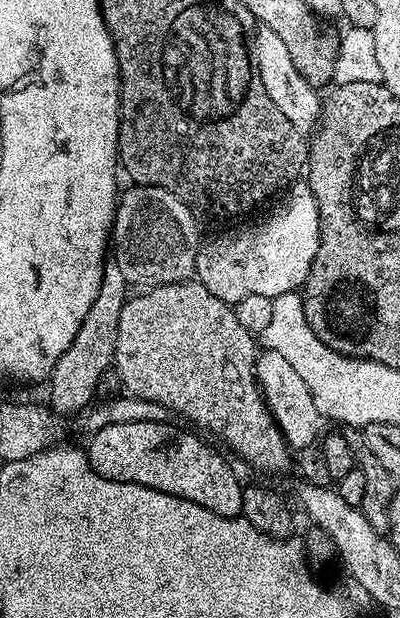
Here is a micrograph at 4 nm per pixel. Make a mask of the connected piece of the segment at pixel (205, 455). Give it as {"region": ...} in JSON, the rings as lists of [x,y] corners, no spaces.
{"region":[[[164,421],[112,423],[112,427],[104,427],[104,431],[89,438],[90,466],[104,475],[104,479],[152,487],[156,491],[200,503],[200,507],[216,515],[239,516],[243,482],[238,482],[233,467],[212,446],[205,445],[197,437],[197,432],[186,429],[177,429],[174,423]]]}

